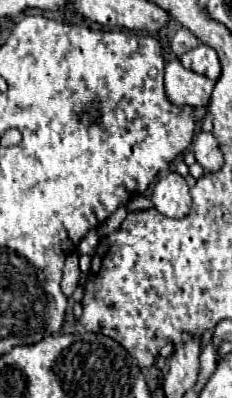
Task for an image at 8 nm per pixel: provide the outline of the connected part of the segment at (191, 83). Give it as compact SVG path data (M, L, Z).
M172 60L164 70L164 86L166 96L174 106L208 106L210 94L214 90L214 82L202 74L182 68L180 60Z

